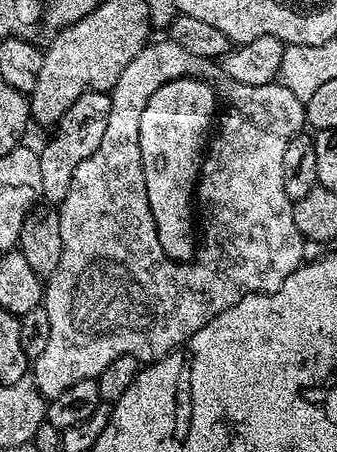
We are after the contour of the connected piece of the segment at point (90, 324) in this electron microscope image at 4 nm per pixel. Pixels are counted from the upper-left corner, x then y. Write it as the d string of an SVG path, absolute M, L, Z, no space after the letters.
M153 40L142 48L139 56L131 60L131 64L127 64L127 68L123 68L123 76L119 76L119 80L113 85L109 94L111 116L107 116L107 129L103 132L103 141L99 143L99 148L95 148L95 152L91 152L91 156L87 156L87 160L83 160L83 164L79 164L79 168L75 168L75 176L71 176L71 188L67 188L67 196L59 203L59 236L63 236L63 256L59 256L59 268L55 268L55 272L49 275L43 286L43 305L47 308L47 317L51 320L51 336L43 356L34 358L31 362L31 380L45 399L59 396L59 392L67 392L67 388L71 388L71 384L79 384L79 380L97 379L103 372L103 368L107 368L111 360L119 360L119 356L135 356L141 364L157 362L160 358L167 357L172 350L181 349L188 338L195 336L195 332L199 332L199 328L215 320L219 312L227 312L227 308L239 304L239 300L243 300L249 294L275 293L283 284L283 280L287 280L287 276L291 276L291 272L295 272L306 261L307 240L301 235L299 228L295 228L293 203L289 201L287 192L283 192L283 151L286 150L287 144L291 144L296 134L306 129L305 103L299 100L299 96L295 96L295 92L288 91L277 80L268 82L266 86L222 81L222 86L219 86L219 98L223 103L223 109L208 139L207 149L201 160L201 175L197 177L195 191L195 206L199 211L199 222L200 225L202 222L203 225L209 226L209 234L203 235L202 238L200 235L199 245L188 262L174 262L165 255L159 244L159 232L155 228L155 216L151 216L151 204L147 200L147 184L143 180L143 168L139 156L139 120L143 116L143 108L147 108L147 100L151 100L151 96L155 96L155 92L159 92L163 84L176 78L213 80L213 77L219 74L218 67L216 70L213 66L216 66L214 59L191 56L187 48L179 48L179 44L168 40L162 40L162 42Z

